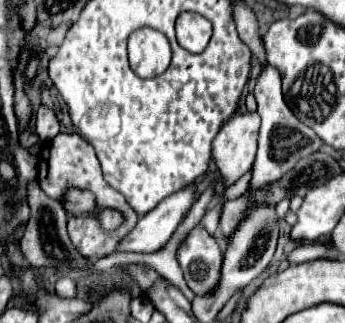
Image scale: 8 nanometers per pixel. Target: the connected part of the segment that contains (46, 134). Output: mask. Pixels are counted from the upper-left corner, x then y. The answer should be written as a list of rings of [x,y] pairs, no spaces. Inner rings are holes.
[[[40,105],[40,109],[36,111],[36,133],[40,137],[42,143],[48,143],[50,139],[54,139],[60,131],[60,121],[54,115],[52,109]]]

